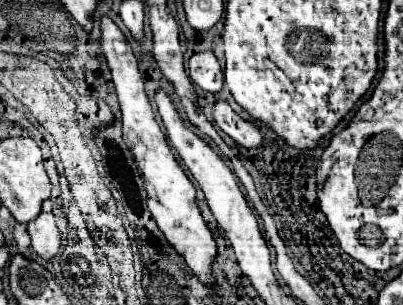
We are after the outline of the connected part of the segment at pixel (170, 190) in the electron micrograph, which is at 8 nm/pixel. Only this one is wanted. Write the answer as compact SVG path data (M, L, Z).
M105 16L101 20L101 28L103 28L101 48L103 48L103 54L111 68L113 84L117 88L117 98L119 98L119 106L123 112L123 138L135 156L137 168L143 174L143 182L145 182L145 190L147 190L147 208L153 214L161 232L165 234L167 242L185 258L191 272L207 288L213 288L215 276L213 276L211 264L215 262L215 256L217 256L217 244L195 202L195 188L193 188L191 180L187 178L187 174L177 164L165 134L161 132L161 128L153 116L131 44L127 42L125 34L117 28L117 24L111 18Z

